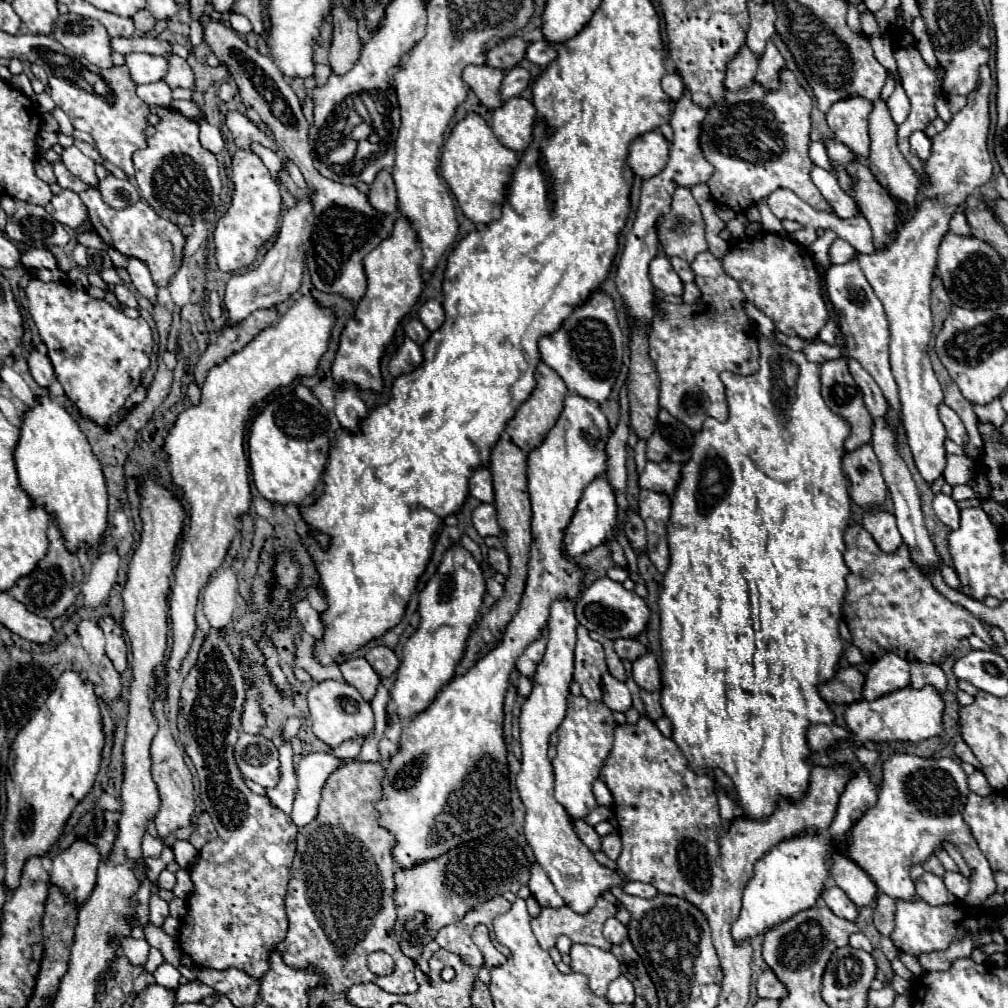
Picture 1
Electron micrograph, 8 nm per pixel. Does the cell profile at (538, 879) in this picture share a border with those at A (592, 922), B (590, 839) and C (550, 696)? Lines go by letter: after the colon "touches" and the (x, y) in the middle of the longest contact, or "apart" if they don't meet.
A: touches (553, 907)
B: apart
C: touches (551, 882)

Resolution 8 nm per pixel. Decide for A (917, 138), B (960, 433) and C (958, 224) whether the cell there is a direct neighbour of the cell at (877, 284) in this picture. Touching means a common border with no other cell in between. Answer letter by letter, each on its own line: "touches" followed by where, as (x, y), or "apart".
A: touches (931, 150)
B: touches (941, 420)
C: touches (950, 218)

